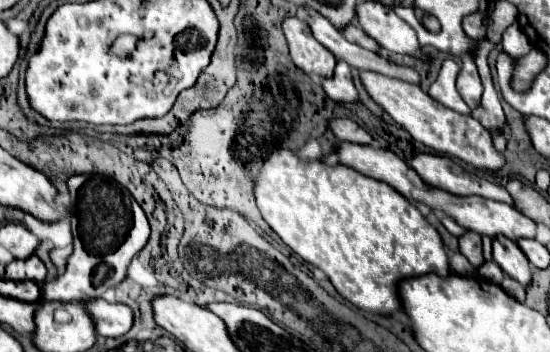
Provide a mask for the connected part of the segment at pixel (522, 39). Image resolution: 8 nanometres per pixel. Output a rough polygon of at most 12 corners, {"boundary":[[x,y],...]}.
{"boundary":[[517,23],[505,33],[501,47],[511,57],[525,57],[533,45]]}

